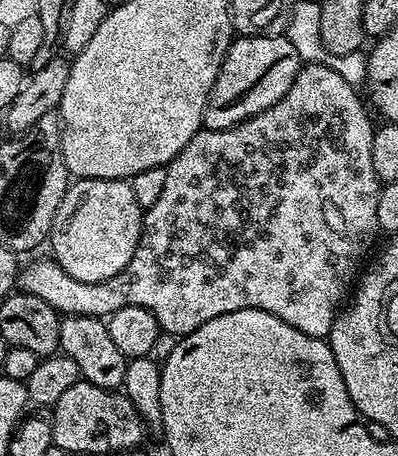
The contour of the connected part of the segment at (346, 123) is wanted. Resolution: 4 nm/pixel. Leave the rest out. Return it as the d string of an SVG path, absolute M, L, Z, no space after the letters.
M304 64L297 79L293 79L293 87L289 87L289 91L285 91L285 95L277 99L273 107L261 111L261 115L253 115L228 129L202 128L197 135L193 135L193 139L189 139L189 143L185 143L183 150L165 167L165 191L161 191L157 203L153 203L153 207L144 212L143 234L137 243L137 251L133 251L133 259L121 272L113 275L113 279L105 279L101 283L81 283L68 275L53 259L46 259L35 261L28 269L26 266L20 272L18 288L24 293L37 295L37 299L45 299L49 307L69 317L89 315L106 319L112 313L121 311L121 307L145 307L157 319L160 330L171 333L176 339L197 331L201 323L209 323L209 319L217 319L217 315L229 315L229 311L242 309L260 309L269 315L277 315L277 319L297 327L297 331L305 335L330 338L335 318L339 316L341 306L348 300L356 284L359 264L370 251L375 236L381 233L377 223L377 199L381 182L377 171L373 171L373 135L376 126L371 125L372 114L368 106L363 106L355 93L358 93L356 86L345 83L345 79L341 79L333 67Z

